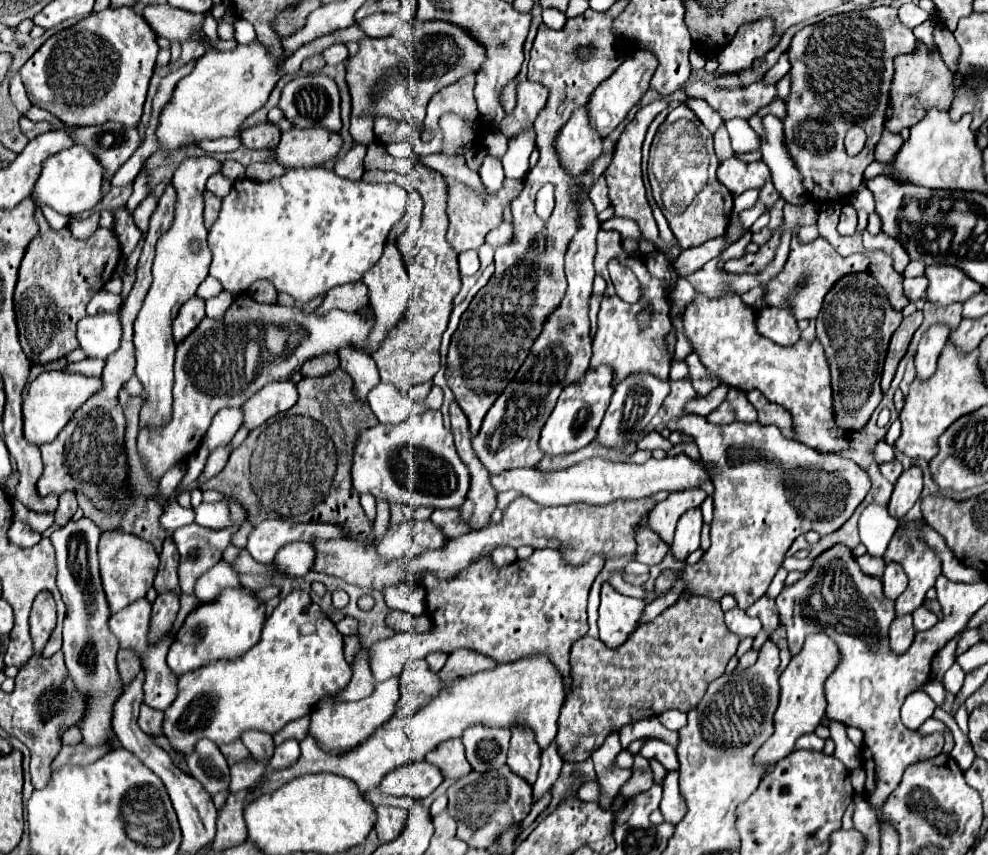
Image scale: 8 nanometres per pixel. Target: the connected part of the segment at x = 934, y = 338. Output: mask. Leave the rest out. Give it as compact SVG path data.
M932 326L920 340L918 344L918 352L914 356L914 364L916 364L916 376L920 380L928 380L934 372L936 372L936 362L940 358L940 352L944 348L944 344L948 342L950 330L946 326Z

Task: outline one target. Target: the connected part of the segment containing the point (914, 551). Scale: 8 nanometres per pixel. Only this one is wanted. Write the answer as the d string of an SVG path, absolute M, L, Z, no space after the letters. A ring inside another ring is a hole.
M914 532L892 538L884 554L884 561L889 563L892 560L904 566L910 580L908 588L896 598L896 616L906 616L922 606L926 592L942 574L942 564L936 552Z

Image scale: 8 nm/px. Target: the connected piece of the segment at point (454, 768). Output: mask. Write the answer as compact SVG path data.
M454 738L436 746L426 756L426 762L438 766L440 772L444 772L444 778L450 778L450 780L460 780L472 772L472 766L468 764L464 754L462 738Z

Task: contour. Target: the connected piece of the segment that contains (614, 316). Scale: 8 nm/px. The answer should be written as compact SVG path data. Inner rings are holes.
M602 230L598 234L598 252L596 252L594 266L596 266L596 272L606 280L607 288L606 292L604 292L604 298L602 298L598 313L598 332L593 337L590 368L598 368L602 364L604 366L610 366L612 372L614 372L614 384L618 384L620 380L624 380L632 372L652 372L656 378L668 380L672 356L666 352L664 336L670 332L670 304L666 302L664 288L662 288L662 284L656 278L652 278L652 276L648 276L648 272L644 272L644 266L642 264L636 264L636 262L642 262L642 260L630 258L630 268L638 272L638 280L642 282L644 296L636 304L624 302L616 294L608 272L608 262L612 258L618 258L620 252L622 252L622 238L620 238L620 234L604 234L604 232L616 232L616 230ZM646 302L650 302L654 306L652 308L654 310L654 316L652 316L650 326L642 330L638 326L638 322L636 322L636 314L642 310L642 306Z

